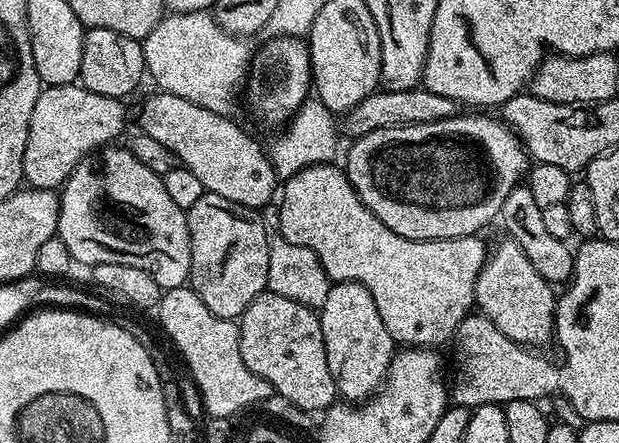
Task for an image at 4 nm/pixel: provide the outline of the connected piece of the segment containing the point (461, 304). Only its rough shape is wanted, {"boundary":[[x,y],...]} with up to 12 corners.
{"boundary":[[326,162],[283,183],[278,231],[374,296],[393,343],[440,348],[483,237],[390,232]]}

